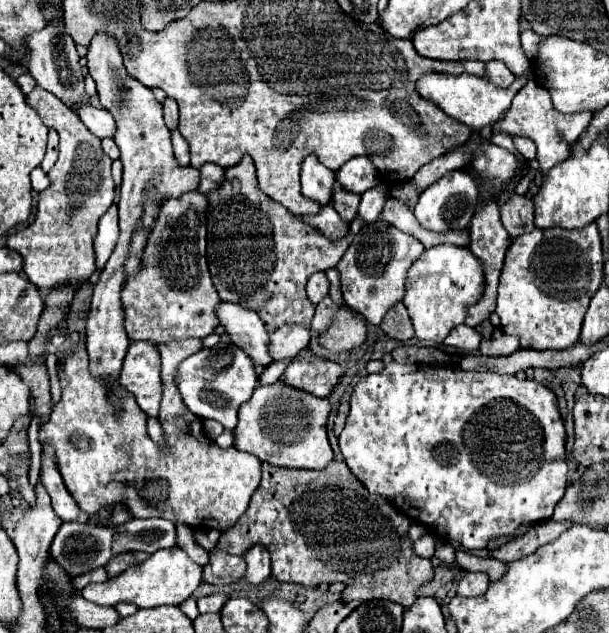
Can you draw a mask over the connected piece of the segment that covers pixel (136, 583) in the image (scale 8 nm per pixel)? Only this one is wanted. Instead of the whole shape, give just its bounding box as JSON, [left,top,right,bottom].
[82,547,202,609]

